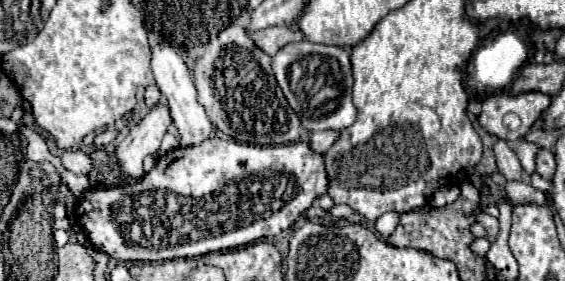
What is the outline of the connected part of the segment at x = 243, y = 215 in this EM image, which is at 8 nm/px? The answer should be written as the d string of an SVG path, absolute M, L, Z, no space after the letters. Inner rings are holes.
M209 138L205 140L201 146L191 146L191 148L175 148L171 152L167 152L165 156L157 158L155 166L151 172L147 172L141 180L135 180L135 182L123 182L119 186L93 186L89 188L81 198L79 198L79 204L77 204L77 216L79 216L79 224L81 228L87 232L87 238L91 242L91 246L95 250L101 250L105 252L107 256L115 258L115 260L121 260L121 262L159 262L159 260L173 260L173 258L195 258L195 256L203 256L203 254L209 254L209 252L219 252L219 250L231 250L231 248L237 248L237 246L245 246L245 244L251 244L251 242L257 242L259 238L273 238L273 236L279 236L283 230L291 228L293 222L321 196L327 192L327 172L325 172L325 164L323 164L323 156L313 152L309 142L293 142L293 144L281 144L281 146L249 146L249 144L239 144L235 140L221 140L221 138ZM141 194L147 194L147 198L155 198L157 194L165 194L165 212L169 216L169 222L171 226L141 226ZM183 198L181 202L181 208L177 206L177 200Z

